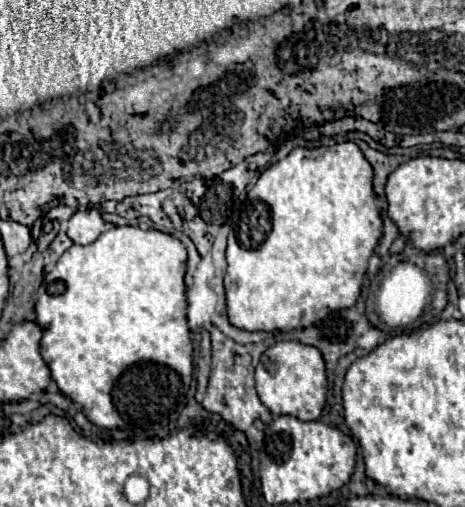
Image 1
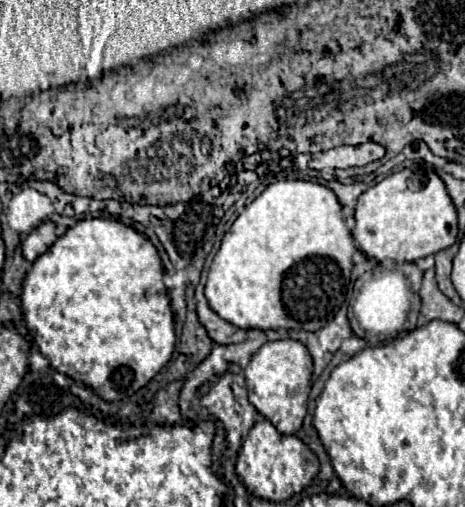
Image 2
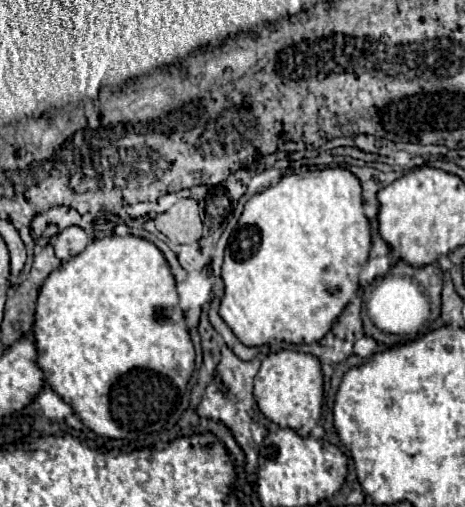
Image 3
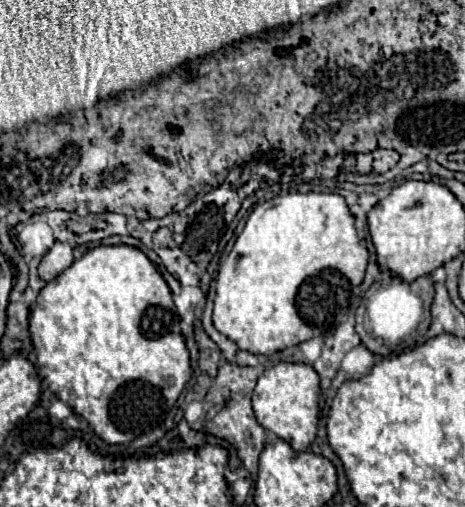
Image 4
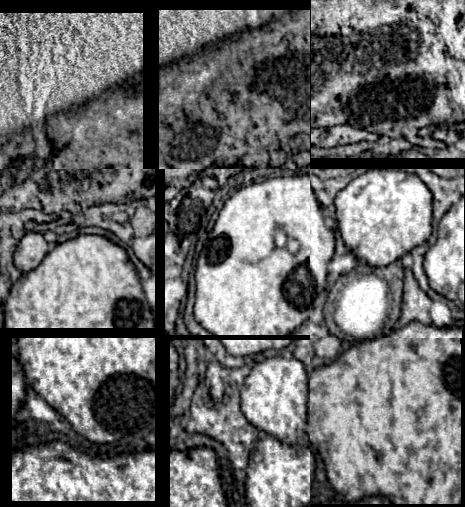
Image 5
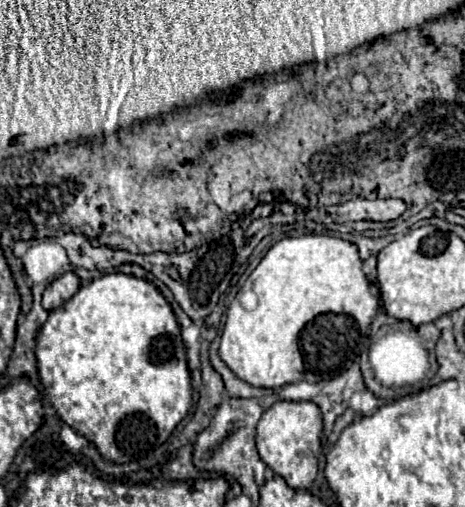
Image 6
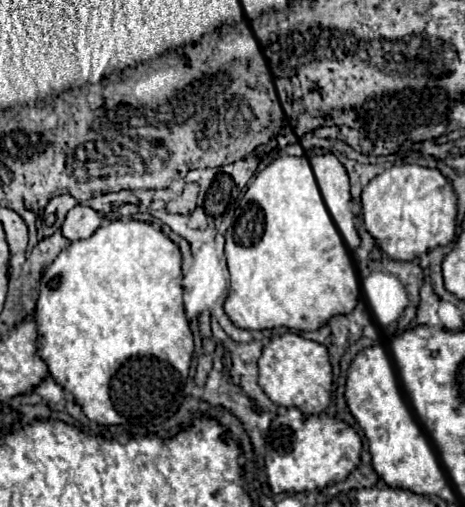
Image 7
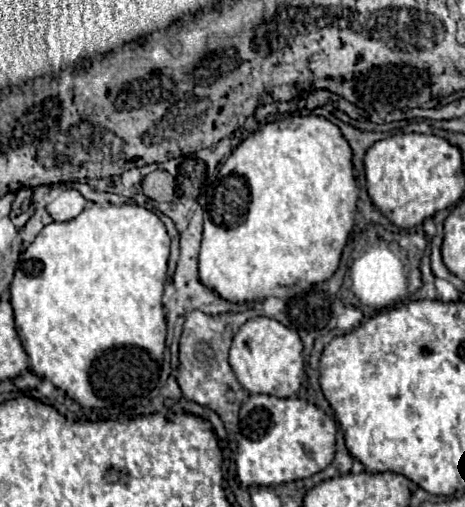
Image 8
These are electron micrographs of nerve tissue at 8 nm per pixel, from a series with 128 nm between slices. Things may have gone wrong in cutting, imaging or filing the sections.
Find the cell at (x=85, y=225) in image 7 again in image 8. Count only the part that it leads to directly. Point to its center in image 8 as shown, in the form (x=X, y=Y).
(x=68, y=204)

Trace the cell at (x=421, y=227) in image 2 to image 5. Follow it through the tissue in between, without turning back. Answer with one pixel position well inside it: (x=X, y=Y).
(x=387, y=213)

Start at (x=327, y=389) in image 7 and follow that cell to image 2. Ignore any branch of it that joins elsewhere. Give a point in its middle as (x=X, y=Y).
(x=278, y=376)

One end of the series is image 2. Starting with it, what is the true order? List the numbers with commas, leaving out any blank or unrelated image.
2, 6, 4, 5, 3, 7, 1, 8

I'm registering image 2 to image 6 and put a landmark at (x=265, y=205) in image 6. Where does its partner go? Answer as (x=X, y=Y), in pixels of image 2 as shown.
(x=250, y=143)

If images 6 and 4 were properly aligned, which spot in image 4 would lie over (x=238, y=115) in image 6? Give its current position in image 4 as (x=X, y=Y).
(x=216, y=86)

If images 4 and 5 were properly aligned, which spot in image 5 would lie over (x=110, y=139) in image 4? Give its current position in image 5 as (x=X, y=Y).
(x=59, y=160)

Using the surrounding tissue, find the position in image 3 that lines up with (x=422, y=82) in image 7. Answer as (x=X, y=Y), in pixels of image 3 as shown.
(x=441, y=80)

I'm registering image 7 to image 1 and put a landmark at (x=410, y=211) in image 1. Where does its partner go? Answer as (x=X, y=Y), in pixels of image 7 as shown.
(x=389, y=214)

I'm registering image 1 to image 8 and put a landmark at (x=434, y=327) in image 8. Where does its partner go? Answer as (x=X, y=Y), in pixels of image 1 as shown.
(x=460, y=344)

